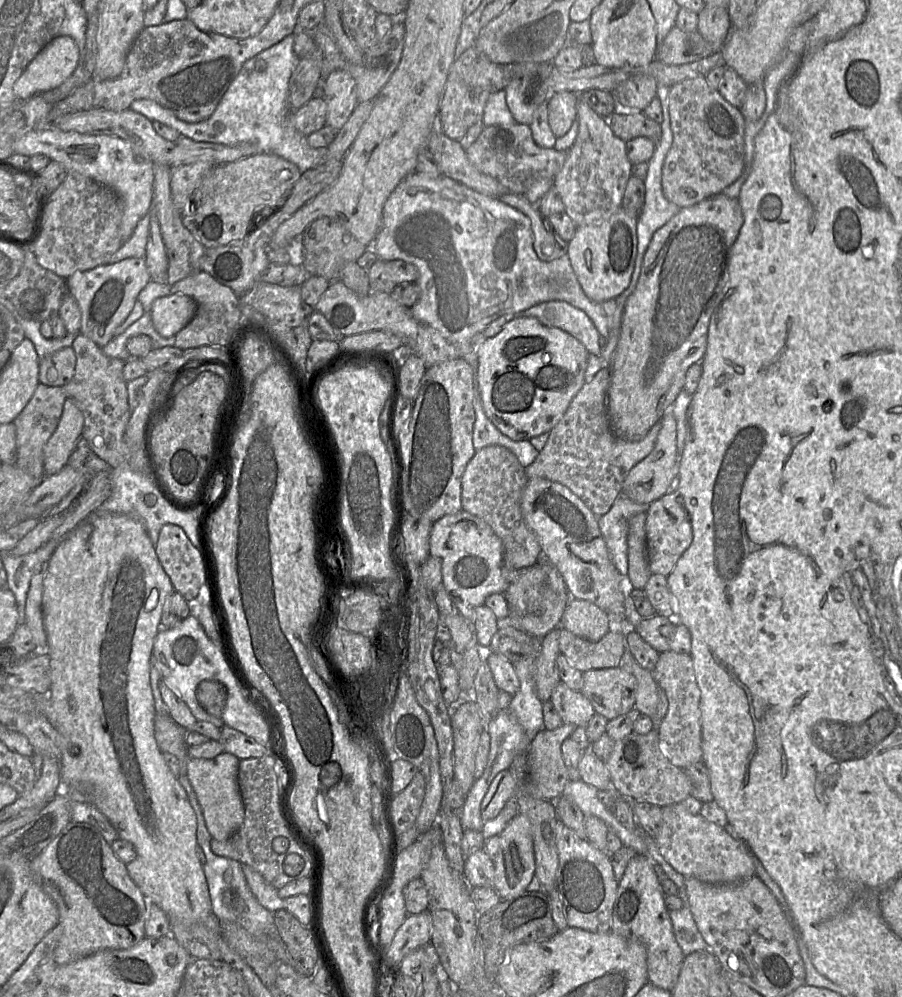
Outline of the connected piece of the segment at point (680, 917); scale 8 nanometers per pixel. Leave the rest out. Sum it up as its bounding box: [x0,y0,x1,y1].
[668,904,708,955]

